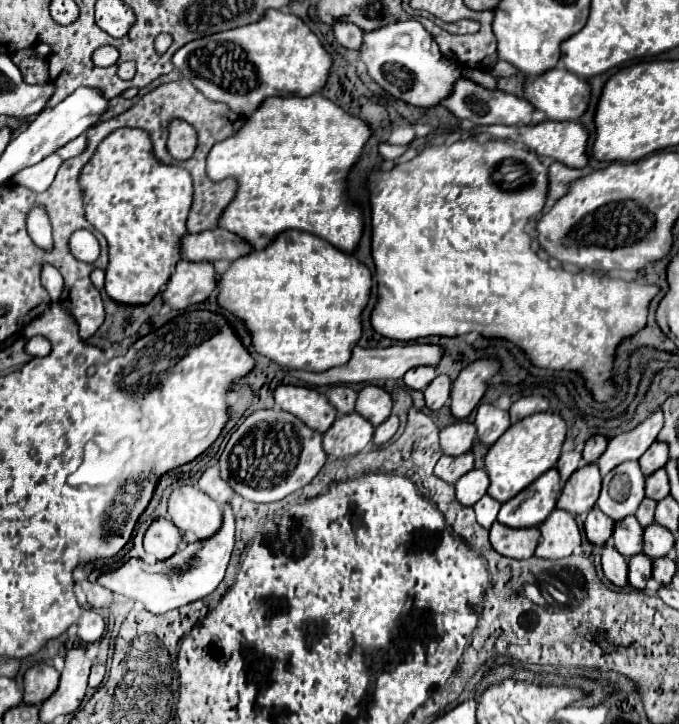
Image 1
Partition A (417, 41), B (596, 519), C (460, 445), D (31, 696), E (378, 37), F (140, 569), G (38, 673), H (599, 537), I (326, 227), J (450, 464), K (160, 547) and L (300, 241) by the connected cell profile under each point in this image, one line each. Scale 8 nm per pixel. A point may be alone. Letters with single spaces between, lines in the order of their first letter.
A E
B H
C
D G
F
I
J
K
L

